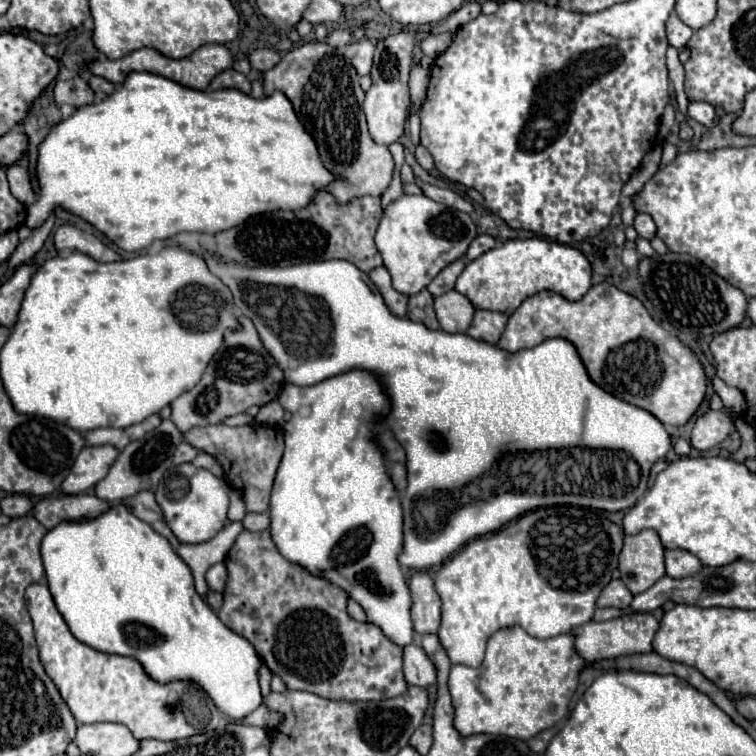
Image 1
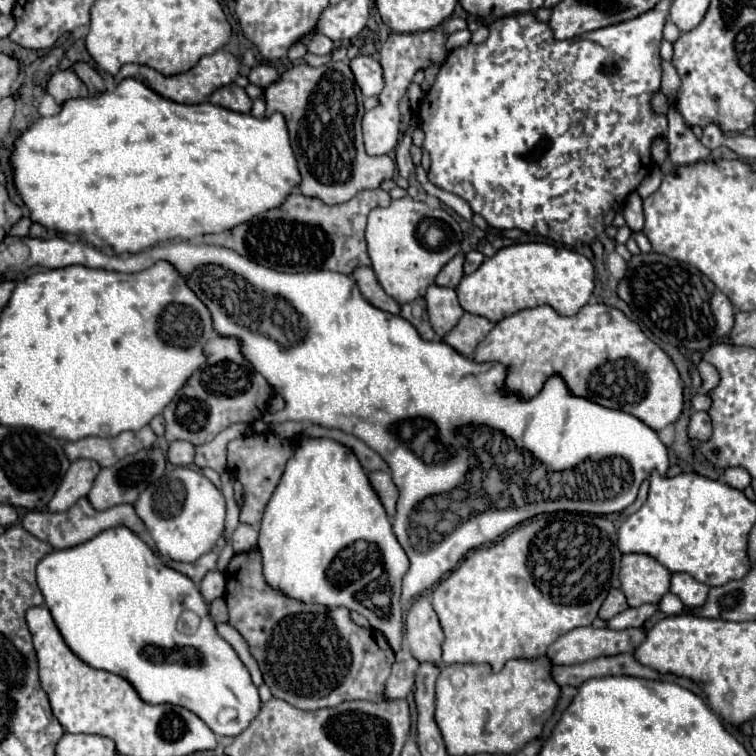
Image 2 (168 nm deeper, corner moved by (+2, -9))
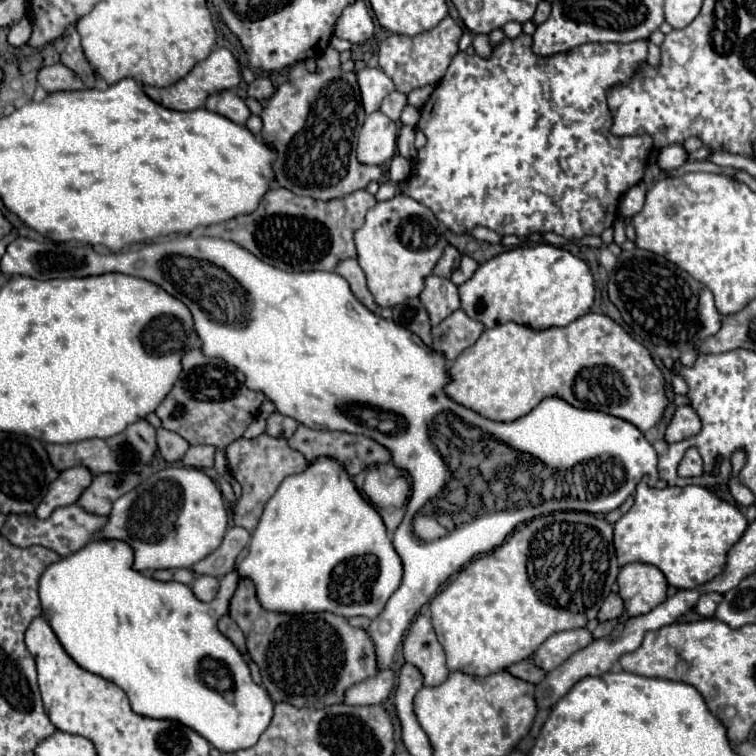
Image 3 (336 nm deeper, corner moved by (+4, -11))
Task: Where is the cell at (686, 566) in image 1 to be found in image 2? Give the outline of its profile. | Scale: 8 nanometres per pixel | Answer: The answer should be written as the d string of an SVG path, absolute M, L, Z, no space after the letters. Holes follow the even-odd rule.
M673 573L671 577L671 593L677 595L689 609L703 605L707 599L707 591L709 585L695 581L689 573Z

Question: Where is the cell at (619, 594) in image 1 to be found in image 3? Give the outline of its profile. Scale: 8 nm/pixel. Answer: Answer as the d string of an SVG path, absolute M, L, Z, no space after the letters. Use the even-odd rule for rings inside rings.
M611 593L611 595L605 599L605 603L603 603L603 607L601 607L597 619L603 623L603 621L619 619L623 613L625 613L625 609L623 609L623 601L621 601L621 597L619 597L617 593Z

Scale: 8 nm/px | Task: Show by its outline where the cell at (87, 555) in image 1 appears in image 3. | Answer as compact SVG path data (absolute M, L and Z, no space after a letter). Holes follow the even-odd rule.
M95 539L91 543L87 543L83 549L79 549L77 553L65 557L65 559L59 559L57 563L49 565L45 569L45 573L41 575L41 581L39 581L39 597L41 597L41 607L43 607L43 615L45 619L49 621L51 629L55 631L59 643L63 645L63 649L71 655L71 659L75 659L75 663L79 663L79 667L83 667L85 671L91 671L95 675L101 675L103 679L107 681L113 681L115 685L119 685L129 701L131 701L131 709L137 713L137 715L143 715L143 717L151 717L151 719L171 719L171 721L179 721L183 723L185 727L191 727L195 733L203 735L215 749L219 749L221 753L231 753L231 751L241 751L241 749L247 749L247 747L253 747L257 743L257 739L261 737L261 733L269 727L271 723L271 717L273 717L273 701L271 697L267 695L267 689L257 685L253 679L251 679L251 671L247 667L247 663L243 661L241 653L237 651L237 647L225 637L219 633L217 629L217 621L219 617L223 617L227 611L229 611L229 601L231 601L231 595L235 593L235 587L239 583L239 573L237 571L231 571L227 573L223 579L221 579L221 589L217 593L217 597L209 603L203 603L199 601L193 591L183 585L183 583L161 583L161 581L155 581L151 577L145 577L141 575L139 571L133 571L131 569L133 565L133 549L123 543L123 541L103 541L103 539ZM203 659L213 659L221 665L221 671L223 673L207 673L201 669L201 661Z

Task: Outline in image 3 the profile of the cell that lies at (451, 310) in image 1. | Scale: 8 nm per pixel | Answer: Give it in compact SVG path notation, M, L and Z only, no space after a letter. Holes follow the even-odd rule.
M427 275L425 289L421 291L419 299L427 309L433 325L441 323L445 317L449 317L453 311L459 309L457 287L449 279L437 275Z

